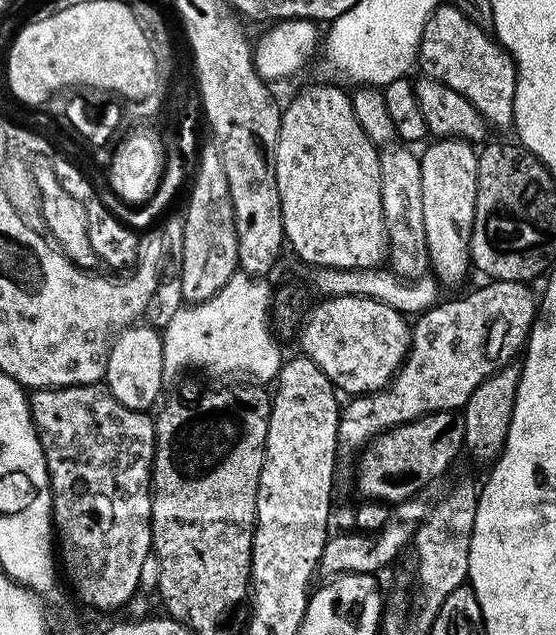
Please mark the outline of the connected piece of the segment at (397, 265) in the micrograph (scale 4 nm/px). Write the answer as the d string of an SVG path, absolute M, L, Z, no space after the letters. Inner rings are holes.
M390 143L378 152L379 183L381 184L381 206L385 220L385 239L387 242L387 261L393 272L401 279L416 279L426 276L430 270L427 231L423 223L423 171L420 156L412 153L405 143Z

